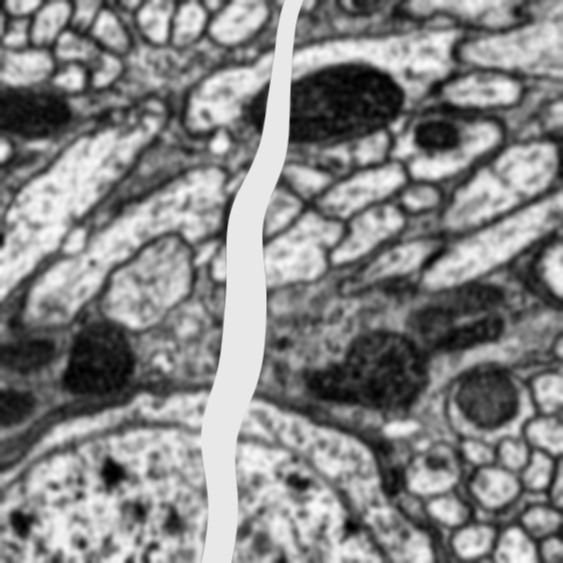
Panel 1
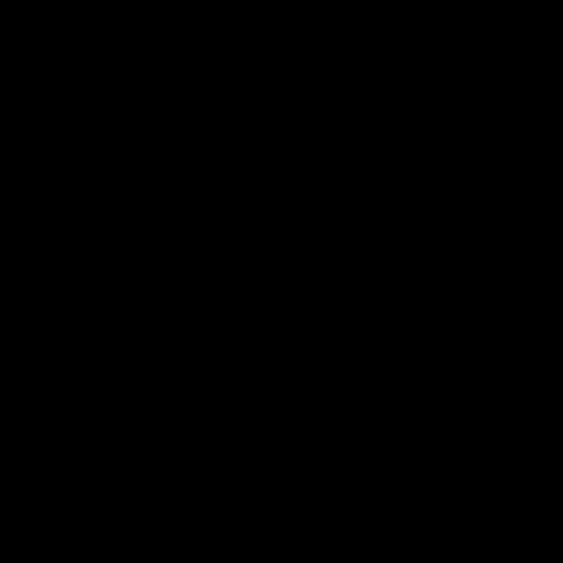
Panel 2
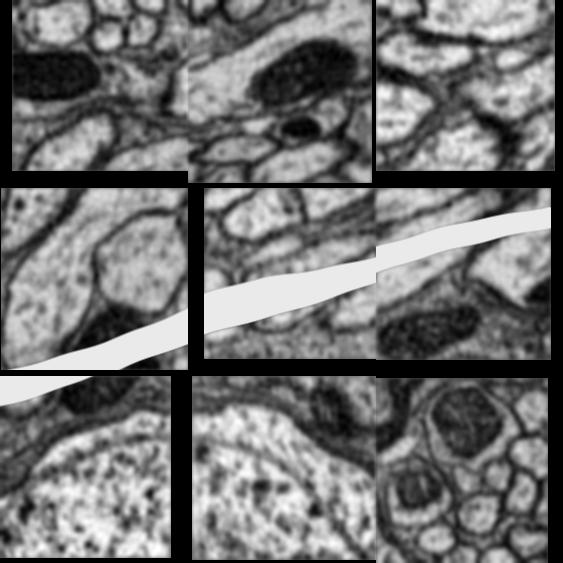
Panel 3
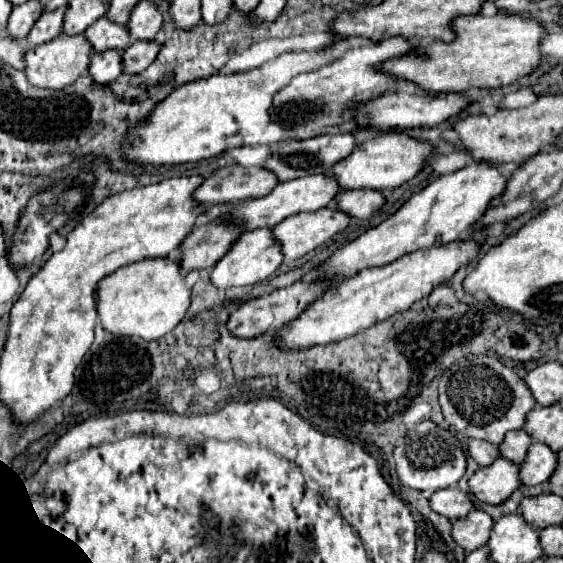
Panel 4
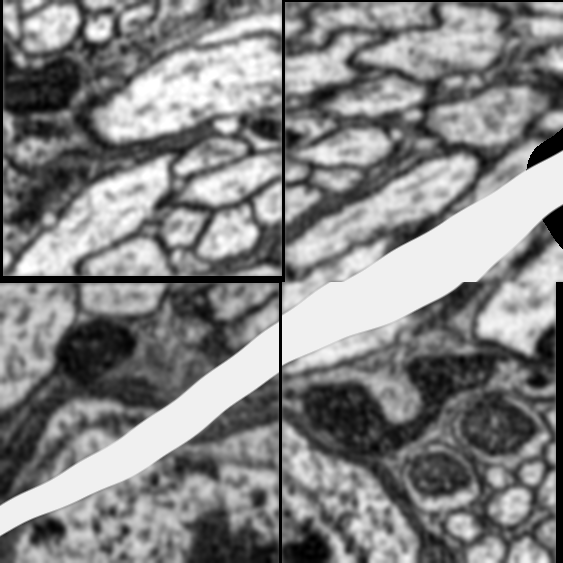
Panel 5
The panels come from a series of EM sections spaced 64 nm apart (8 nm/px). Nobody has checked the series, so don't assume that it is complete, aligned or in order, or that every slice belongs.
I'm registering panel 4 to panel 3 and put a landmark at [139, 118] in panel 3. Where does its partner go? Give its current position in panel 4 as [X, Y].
[133, 158]

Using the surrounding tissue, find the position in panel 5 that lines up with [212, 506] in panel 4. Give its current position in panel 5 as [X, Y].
[218, 522]

